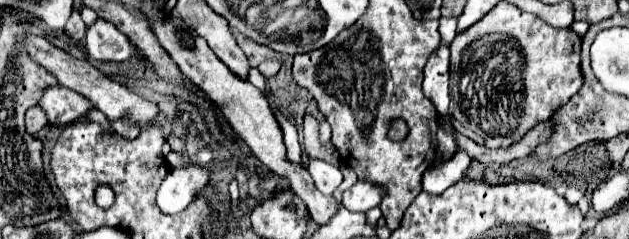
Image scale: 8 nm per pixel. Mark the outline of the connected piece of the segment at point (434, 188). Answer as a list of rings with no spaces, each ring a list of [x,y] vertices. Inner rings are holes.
[[[459,151],[453,159],[449,159],[443,165],[432,165],[423,174],[423,191],[427,193],[443,193],[453,181],[463,179],[465,165],[469,165],[469,155]]]

